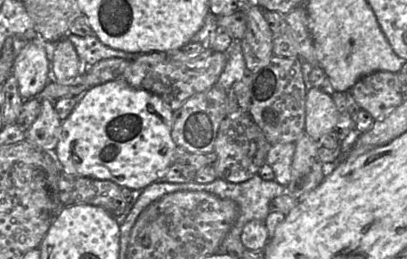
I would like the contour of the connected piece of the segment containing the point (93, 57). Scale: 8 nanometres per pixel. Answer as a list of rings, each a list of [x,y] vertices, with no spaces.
[[[68,33],[65,38],[74,45],[80,61],[88,66],[93,66],[108,58],[121,58],[131,61],[143,55],[142,53],[128,53],[110,48],[104,45],[96,35],[80,37]]]

